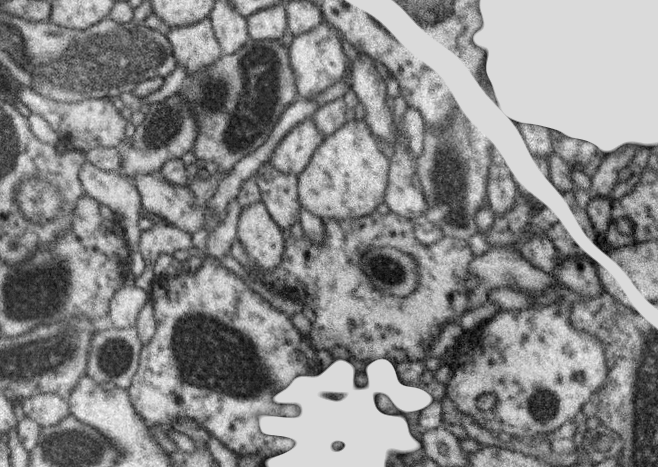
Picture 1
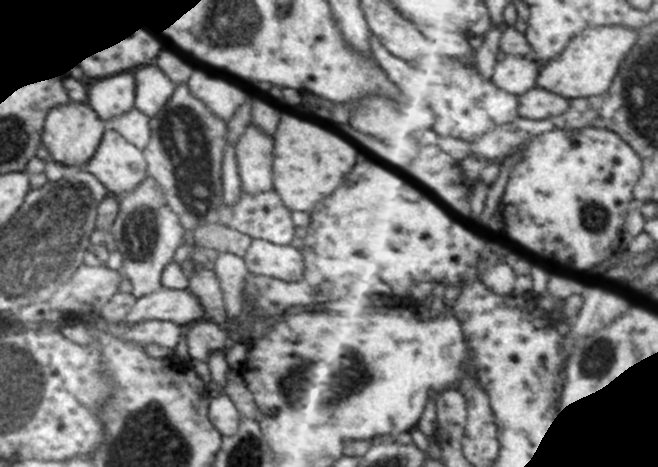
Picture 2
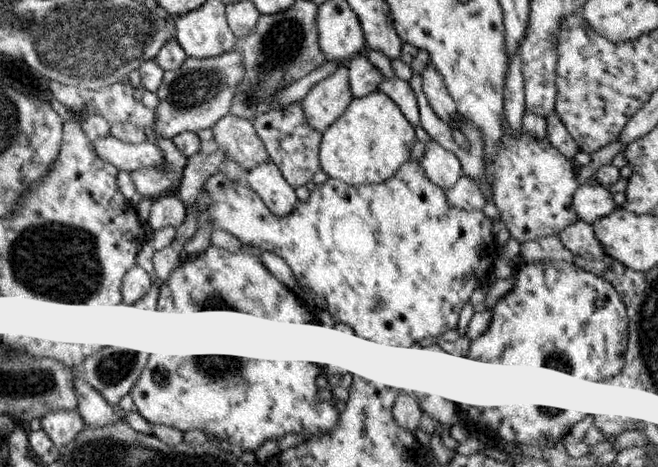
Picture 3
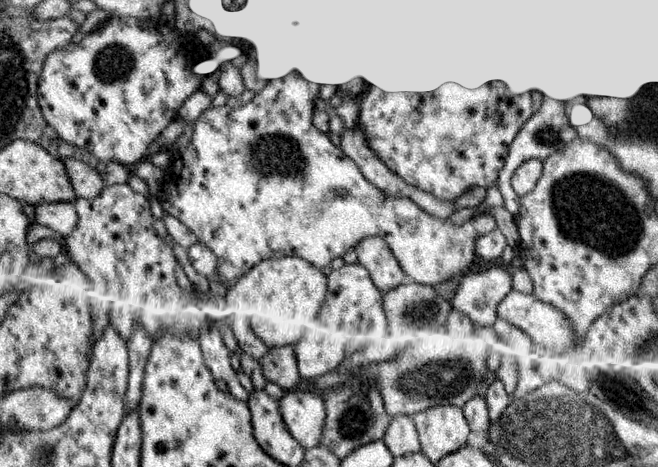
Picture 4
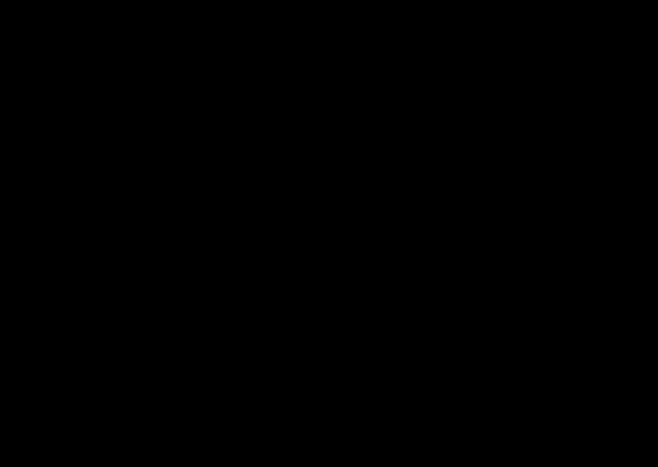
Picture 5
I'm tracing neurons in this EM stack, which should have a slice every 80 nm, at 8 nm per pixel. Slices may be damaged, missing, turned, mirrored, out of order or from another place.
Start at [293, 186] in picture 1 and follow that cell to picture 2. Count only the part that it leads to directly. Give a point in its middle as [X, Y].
[263, 216]

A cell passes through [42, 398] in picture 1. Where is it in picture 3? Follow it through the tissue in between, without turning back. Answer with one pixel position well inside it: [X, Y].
[60, 428]

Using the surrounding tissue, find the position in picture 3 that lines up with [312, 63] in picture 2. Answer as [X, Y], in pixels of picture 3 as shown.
[452, 62]

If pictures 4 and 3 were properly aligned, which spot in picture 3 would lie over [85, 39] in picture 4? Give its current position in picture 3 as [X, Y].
[583, 418]

